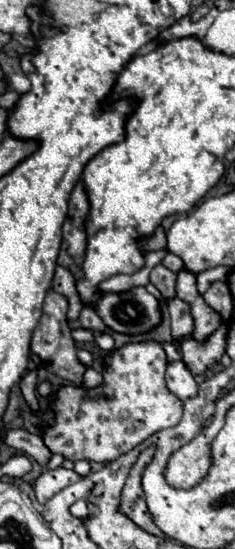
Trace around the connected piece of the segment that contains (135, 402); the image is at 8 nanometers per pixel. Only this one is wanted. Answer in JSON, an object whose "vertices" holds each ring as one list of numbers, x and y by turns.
{"vertices":[[125,344,111,352,107,360,111,362,105,362,105,384,101,388,63,386,57,392,53,404,57,414,55,426,43,432,43,440,53,454,63,454,73,462,111,462,139,446,151,434,179,424,183,402,165,386,167,356,161,344]]}

